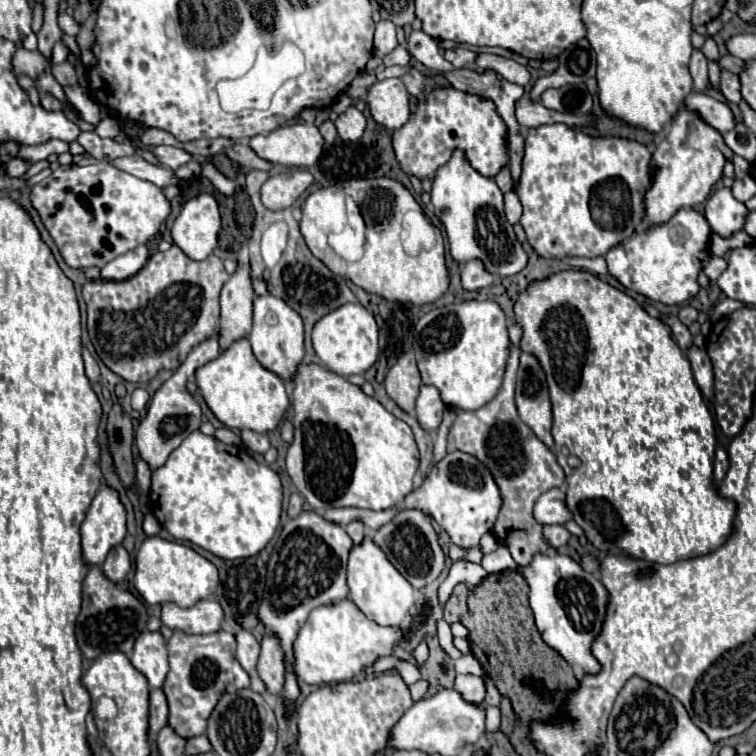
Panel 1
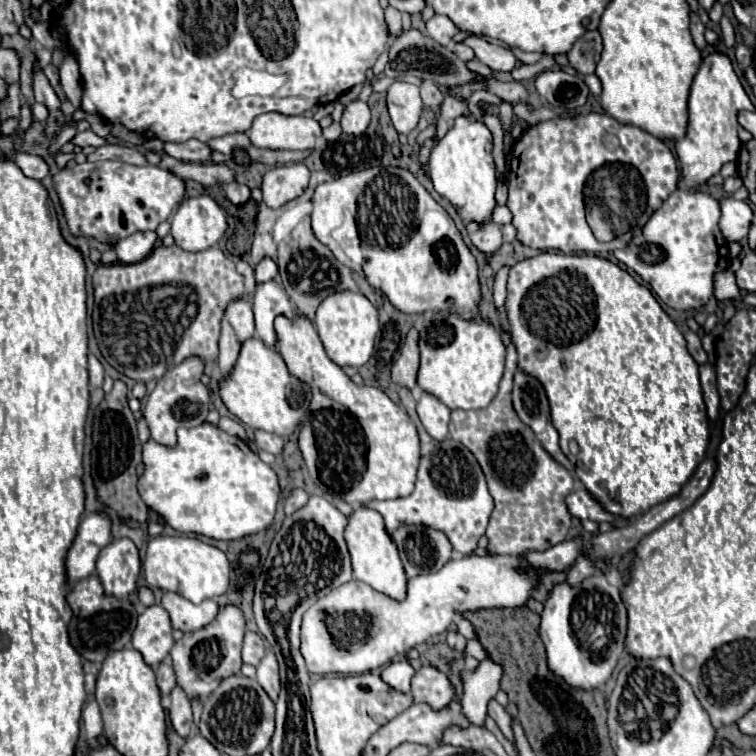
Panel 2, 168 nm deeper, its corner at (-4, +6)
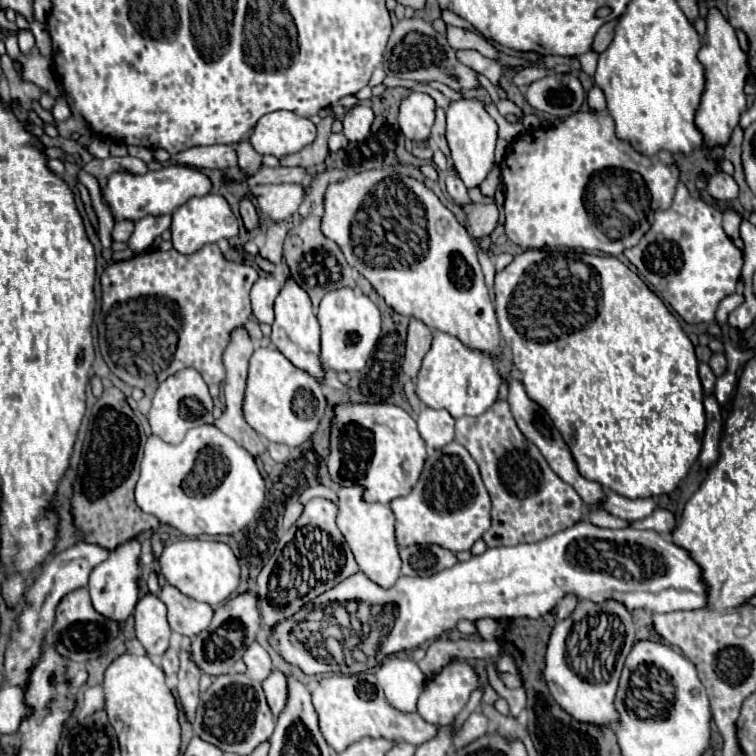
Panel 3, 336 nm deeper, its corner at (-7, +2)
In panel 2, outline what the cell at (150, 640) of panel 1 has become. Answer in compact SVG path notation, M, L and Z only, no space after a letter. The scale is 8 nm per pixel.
M154 604L138 616L132 644L144 656L144 662L148 666L158 666L168 658L174 638L170 616L162 606Z

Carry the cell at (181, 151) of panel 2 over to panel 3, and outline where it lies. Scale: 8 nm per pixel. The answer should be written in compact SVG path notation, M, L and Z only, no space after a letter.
M197 146L175 156L177 162L193 168L231 168L237 166L235 146Z

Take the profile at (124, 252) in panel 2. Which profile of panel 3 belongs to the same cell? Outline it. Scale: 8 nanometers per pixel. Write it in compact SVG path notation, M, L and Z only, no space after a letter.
M165 214L165 216L145 216L141 220L137 220L135 224L135 230L129 238L129 246L139 254L143 252L145 248L149 248L155 238L159 238L171 224L171 214Z

